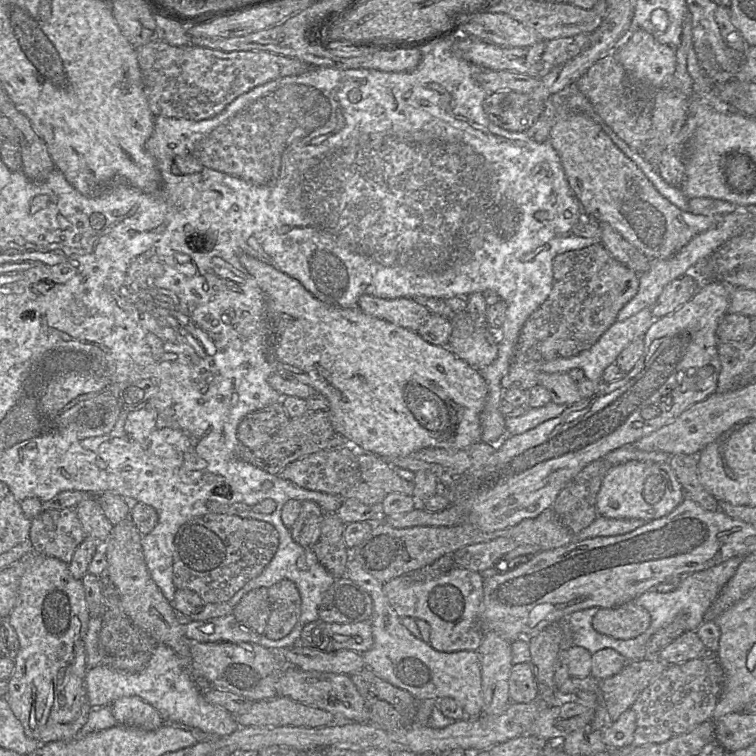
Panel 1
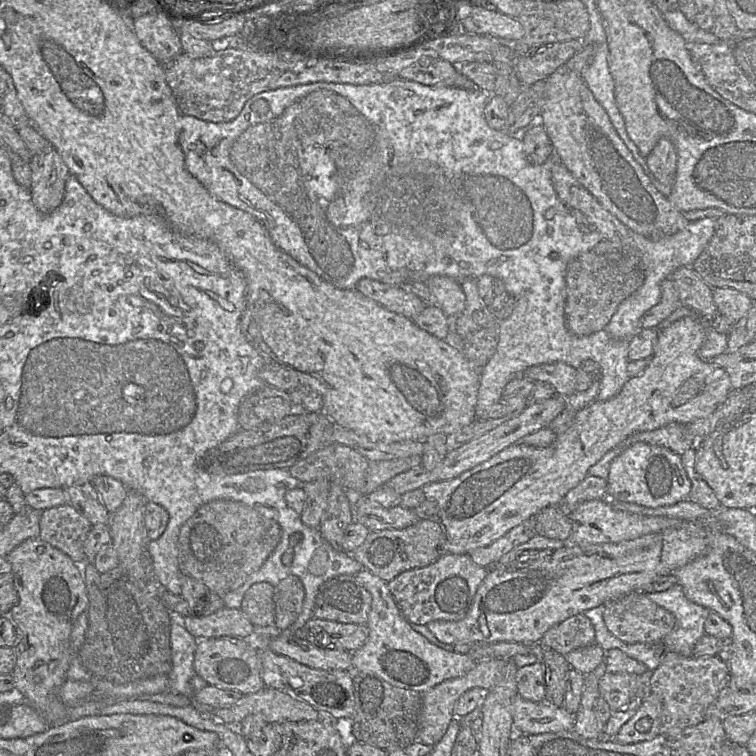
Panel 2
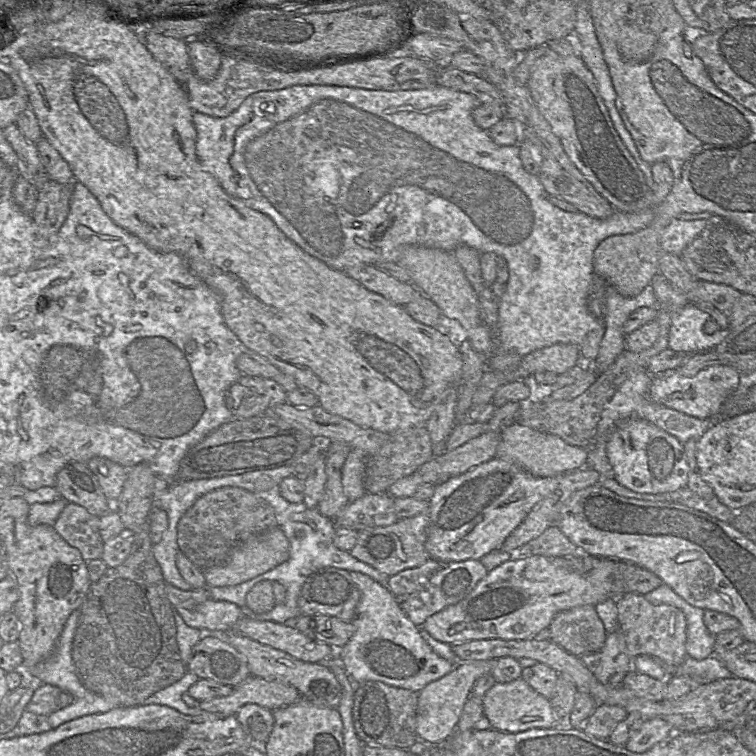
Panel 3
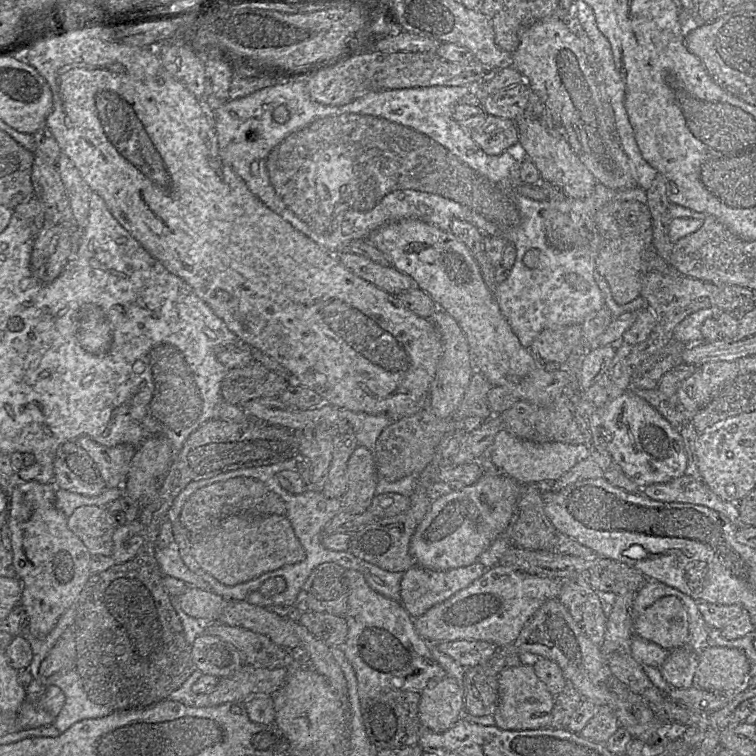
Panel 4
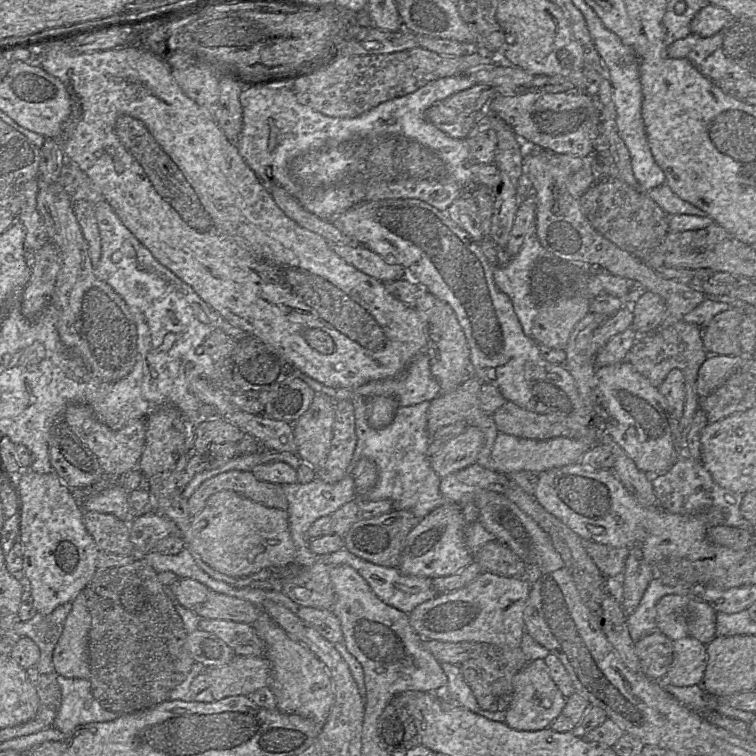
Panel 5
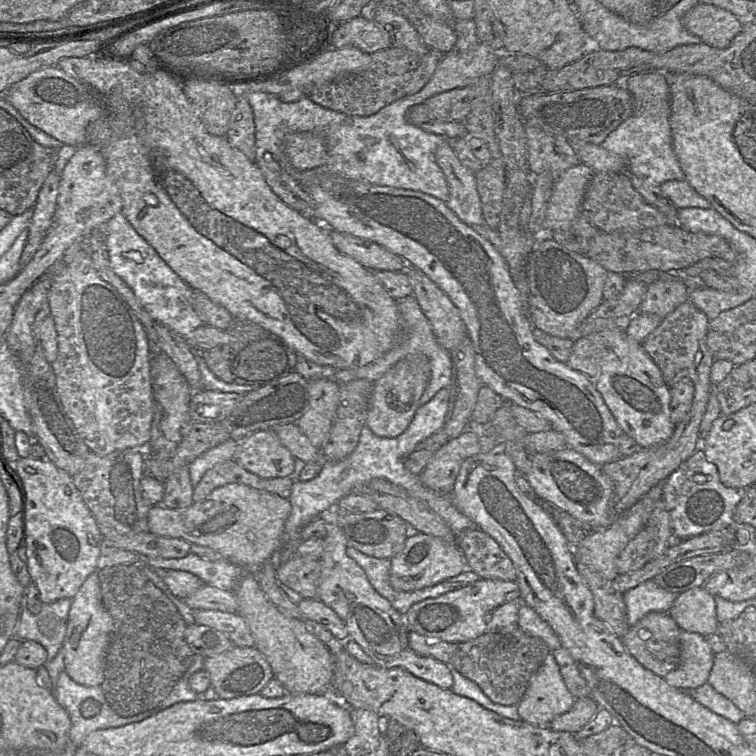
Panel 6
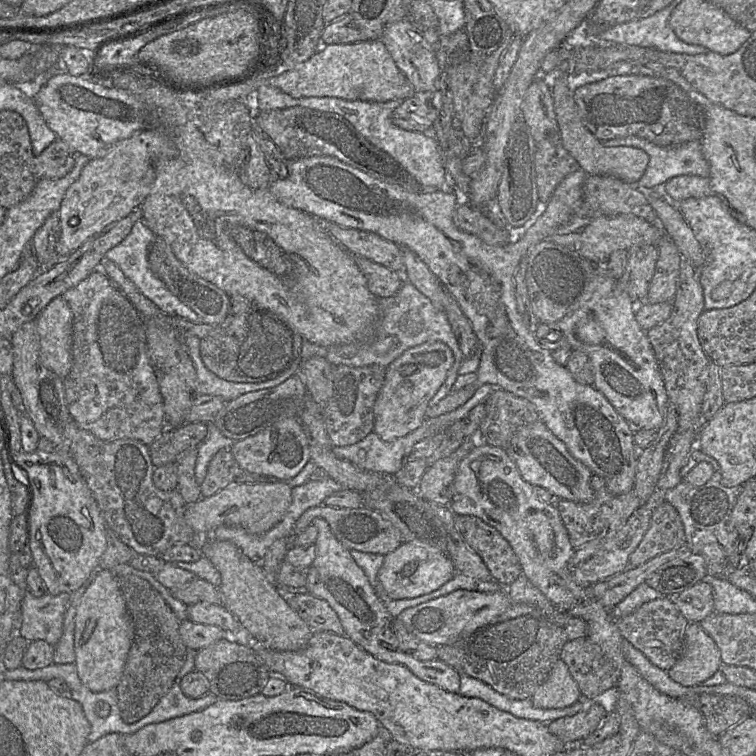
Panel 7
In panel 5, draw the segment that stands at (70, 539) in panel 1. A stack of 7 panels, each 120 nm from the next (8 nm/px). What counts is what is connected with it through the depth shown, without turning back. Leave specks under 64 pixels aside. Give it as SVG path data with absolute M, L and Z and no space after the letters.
M95 511L83 512L83 524L93 538L98 551L128 556L133 552L130 541L130 524L112 514Z

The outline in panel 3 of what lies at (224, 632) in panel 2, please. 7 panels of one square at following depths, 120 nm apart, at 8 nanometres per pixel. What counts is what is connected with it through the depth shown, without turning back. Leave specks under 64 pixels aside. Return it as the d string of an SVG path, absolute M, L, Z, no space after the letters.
M212 598L193 609L178 607L177 611L189 627L214 632L233 630L238 620L245 615L244 608Z

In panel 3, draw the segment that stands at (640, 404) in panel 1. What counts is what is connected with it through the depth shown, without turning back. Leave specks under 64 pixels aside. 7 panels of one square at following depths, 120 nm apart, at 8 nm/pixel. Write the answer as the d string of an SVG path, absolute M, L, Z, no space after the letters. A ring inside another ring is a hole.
M728 365L710 366L692 377L685 377L677 370L667 370L662 374L652 375L649 396L654 403L692 417L710 419L738 388L739 382L740 373ZM495 457L436 485L430 499L429 526L425 542L431 559L442 562L480 560L493 550L500 549L532 508L558 488L561 478L562 476L537 477L513 462Z

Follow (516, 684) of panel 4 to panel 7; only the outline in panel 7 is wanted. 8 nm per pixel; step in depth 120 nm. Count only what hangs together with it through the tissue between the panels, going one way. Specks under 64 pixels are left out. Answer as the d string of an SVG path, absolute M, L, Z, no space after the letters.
M559 659L553 665L545 682L532 695L531 700L537 708L558 709L573 705L581 696L567 665Z

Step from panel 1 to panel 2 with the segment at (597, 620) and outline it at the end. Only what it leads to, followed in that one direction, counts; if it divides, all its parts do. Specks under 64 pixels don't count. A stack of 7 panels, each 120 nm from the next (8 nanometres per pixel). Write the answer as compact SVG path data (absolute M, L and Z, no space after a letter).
M633 592L604 604L603 620L609 632L628 644L658 643L675 626L674 615L654 603L643 592Z

